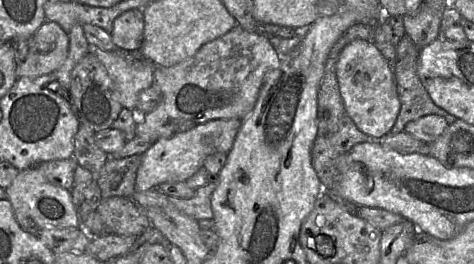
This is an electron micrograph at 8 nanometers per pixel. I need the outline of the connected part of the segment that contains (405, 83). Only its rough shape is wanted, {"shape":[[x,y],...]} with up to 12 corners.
{"shape":[[404,34],[394,79],[400,111],[390,133],[427,115],[457,118],[430,98],[417,72],[419,50]]}

